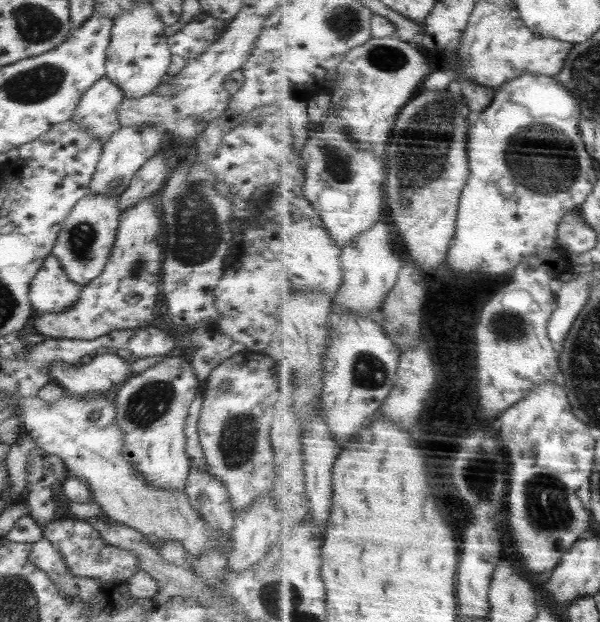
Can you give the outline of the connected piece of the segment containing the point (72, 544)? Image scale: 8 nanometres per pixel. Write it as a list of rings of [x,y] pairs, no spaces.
[[[58,519],[49,521],[43,527],[43,538],[49,540],[53,547],[63,555],[65,566],[75,576],[81,578],[100,578],[107,582],[126,580],[139,571],[139,559],[133,551],[125,551],[105,543],[100,532],[95,530],[86,520]]]

